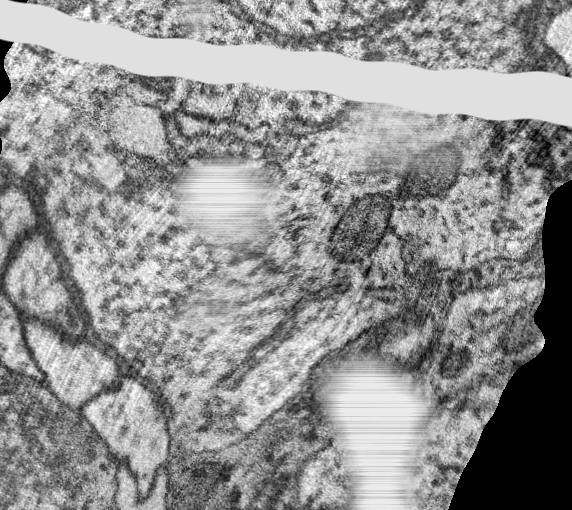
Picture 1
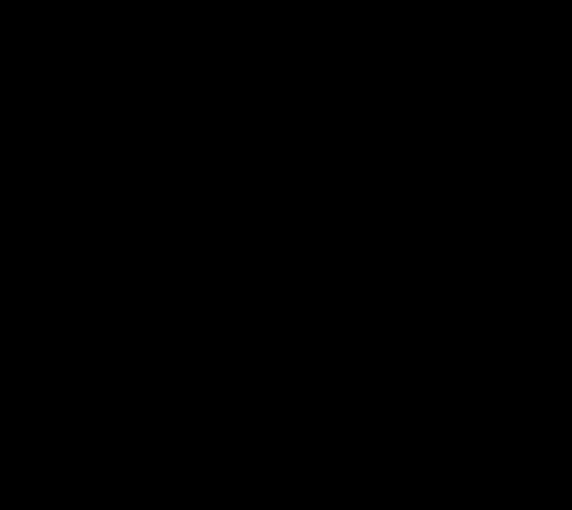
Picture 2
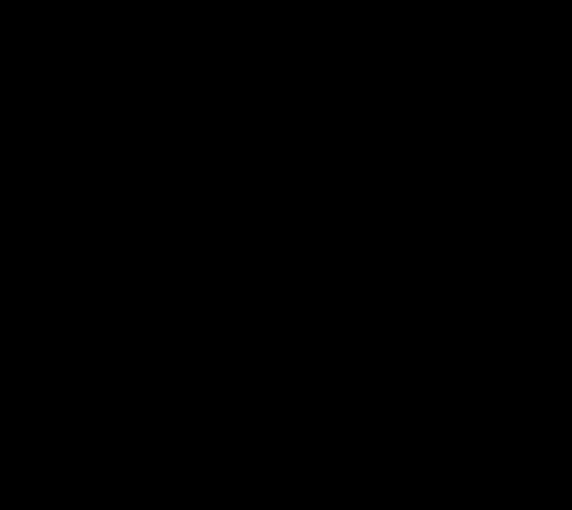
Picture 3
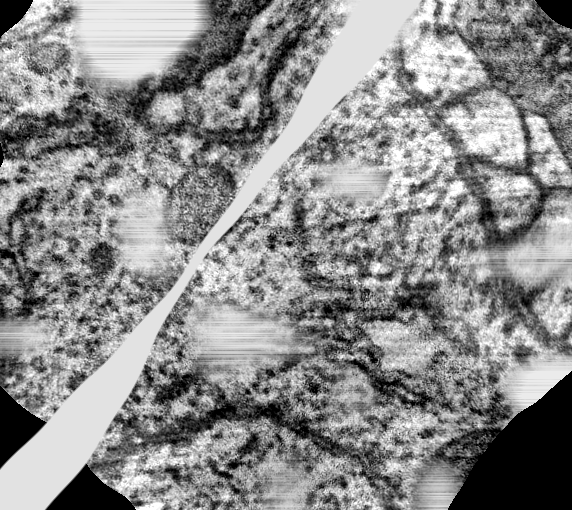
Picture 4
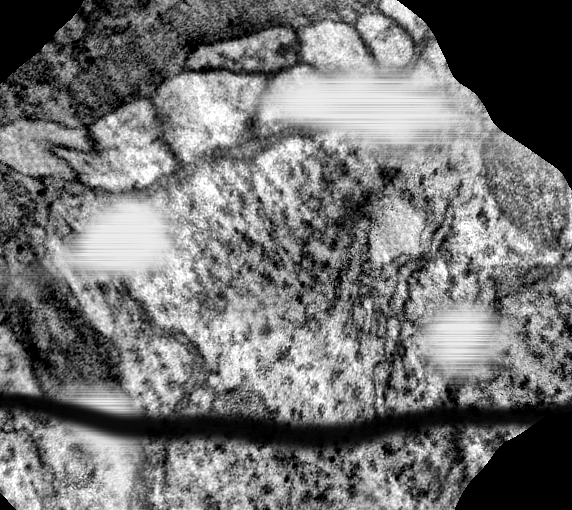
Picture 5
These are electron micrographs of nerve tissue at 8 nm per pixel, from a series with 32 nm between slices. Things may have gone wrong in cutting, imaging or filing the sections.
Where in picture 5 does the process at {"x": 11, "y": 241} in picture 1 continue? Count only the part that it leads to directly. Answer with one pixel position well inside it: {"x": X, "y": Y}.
{"x": 337, "y": 49}

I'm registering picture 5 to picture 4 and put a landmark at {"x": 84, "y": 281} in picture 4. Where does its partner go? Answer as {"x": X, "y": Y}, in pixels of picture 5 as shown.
{"x": 307, "y": 484}

